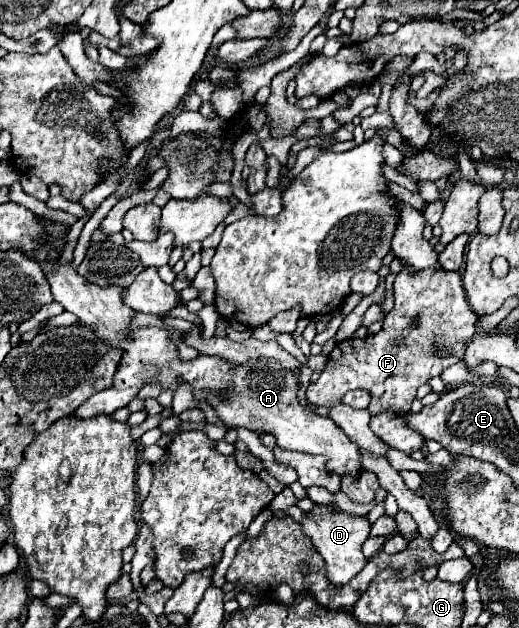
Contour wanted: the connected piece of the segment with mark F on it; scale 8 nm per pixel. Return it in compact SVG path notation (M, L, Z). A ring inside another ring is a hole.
M404 268L398 272L394 280L394 308L388 312L384 326L378 334L366 336L364 340L344 340L338 342L332 354L328 356L328 364L320 378L312 382L306 390L306 398L312 404L318 406L334 406L342 400L342 396L348 390L368 390L372 400L370 400L370 414L376 416L384 410L392 410L396 414L404 414L410 410L418 386L426 384L430 378L440 376L442 370L446 370L450 364L456 364L462 360L464 352L464 342L470 340L476 334L476 322L478 316L470 310L470 304L466 302L466 294L462 288L462 280L458 272L448 272L448 270L416 270L416 268ZM420 320L418 326L414 322ZM446 350L454 352L454 356L438 356L438 352Z

